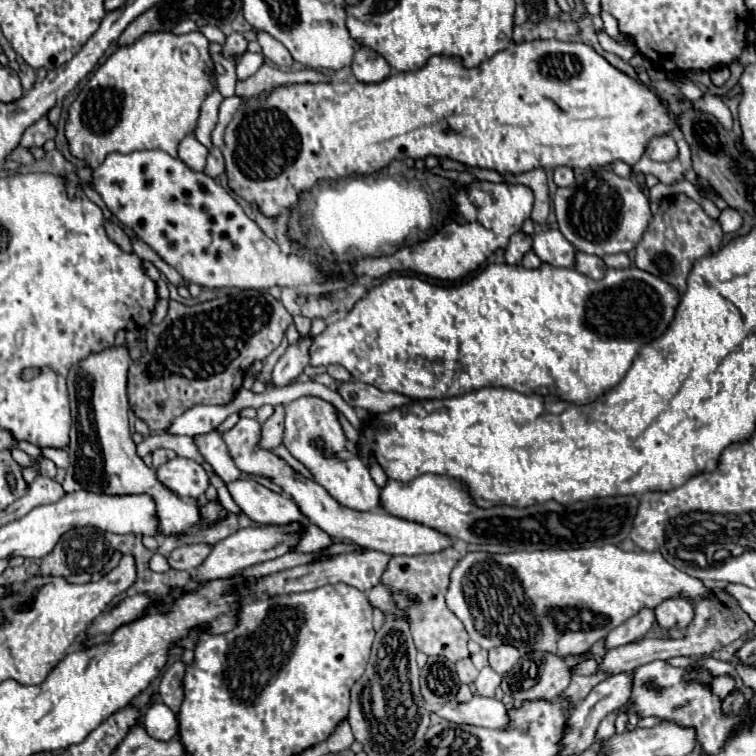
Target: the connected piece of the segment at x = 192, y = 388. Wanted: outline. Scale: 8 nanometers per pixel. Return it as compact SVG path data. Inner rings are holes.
M242 290L234 296L214 298L210 302L184 306L170 300L166 318L154 326L148 326L146 352L138 362L132 362L128 370L128 400L138 418L142 418L150 430L168 430L184 410L194 404L228 404L234 400L236 392L242 388L244 372L254 360L266 358L282 342L286 328L292 324L292 316L286 308L272 298L268 292Z

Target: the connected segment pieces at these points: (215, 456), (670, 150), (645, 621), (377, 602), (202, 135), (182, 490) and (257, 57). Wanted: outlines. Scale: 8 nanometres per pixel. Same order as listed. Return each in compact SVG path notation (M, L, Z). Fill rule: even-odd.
M210 432L210 434L204 434L204 436L196 436L194 438L204 460L214 468L214 472L226 482L234 482L234 480L240 480L244 474L236 468L236 464L232 462L232 456L228 454L228 448L222 440L222 436L218 432Z
M670 134L654 136L646 144L646 154L656 162L668 162L668 160L676 158L676 154L678 154L676 142L674 142L674 138Z
M640 610L640 614L632 616L628 622L618 626L606 636L606 650L618 648L624 644L630 644L634 640L640 640L648 634L648 630L654 626L654 612L652 610Z
M380 582L380 584L374 586L366 596L368 596L368 602L370 602L374 608L380 608L380 610L382 610L384 616L390 616L390 614L392 614L392 616L396 616L396 618L402 618L402 620L410 622L408 612L396 604L394 590L392 590L390 586L386 586L386 584Z
M216 88L216 90L212 90L212 92L206 96L206 100L204 100L202 108L200 108L200 118L198 118L198 124L196 124L196 128L194 128L194 136L196 136L196 140L198 140L200 144L204 144L206 148L212 146L212 142L210 142L210 132L212 132L216 120L218 120L218 106L220 106L220 102L222 102L222 94L220 94L220 90Z
M176 456L174 460L168 460L164 466L160 466L156 470L158 480L170 488L172 492L176 492L182 498L202 498L206 488L210 486L208 482L208 474L206 470L188 458L180 458Z
M244 52L244 54L240 56L240 60L236 62L236 76L238 76L238 80L250 78L262 64L264 64L264 56L262 56L262 54Z

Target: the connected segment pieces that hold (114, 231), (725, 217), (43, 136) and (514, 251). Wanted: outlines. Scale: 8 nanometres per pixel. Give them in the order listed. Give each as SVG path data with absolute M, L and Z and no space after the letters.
M106 220L106 222L104 222L104 228L106 228L106 234L108 234L108 238L110 238L112 242L116 242L118 246L122 246L126 252L130 252L130 250L132 250L128 234L126 234L118 224L114 224L114 222Z
M728 208L728 210L724 210L722 216L720 216L720 226L722 226L722 230L724 230L726 234L732 234L732 232L736 232L736 230L742 226L742 216L740 216L736 210Z
M40 118L40 122L34 122L32 126L28 126L22 134L22 140L20 140L20 146L24 148L32 148L32 146L42 146L46 140L54 138L56 136L56 128L50 126L48 118Z
M516 232L512 238L510 238L510 244L506 248L506 264L512 264L512 266L518 266L522 262L522 256L526 252L530 252L532 248L532 238L522 234L522 232Z

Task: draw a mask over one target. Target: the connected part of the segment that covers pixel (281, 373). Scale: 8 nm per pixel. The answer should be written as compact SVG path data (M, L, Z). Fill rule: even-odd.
M302 338L296 346L288 346L286 354L276 362L268 386L272 386L272 388L288 386L302 374L302 370L308 366L310 342L312 342L310 338Z

